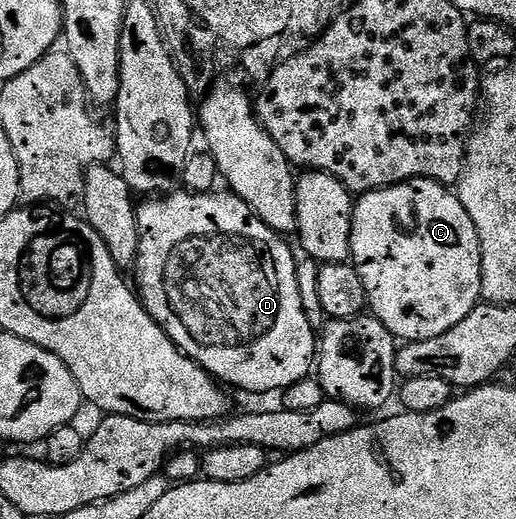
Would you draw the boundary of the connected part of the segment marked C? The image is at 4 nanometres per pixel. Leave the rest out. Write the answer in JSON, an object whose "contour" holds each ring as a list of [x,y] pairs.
{"contour":[[[413,177],[410,181],[401,181],[398,185],[386,185],[382,189],[373,189],[370,193],[361,194],[354,201],[354,217],[350,221],[352,239],[350,240],[350,261],[360,275],[360,283],[364,283],[366,303],[369,312],[378,318],[384,327],[399,342],[423,341],[436,339],[436,335],[444,335],[444,331],[452,331],[456,323],[465,319],[482,301],[482,252],[480,251],[480,235],[476,231],[476,223],[464,211],[457,192],[427,177]]]}

